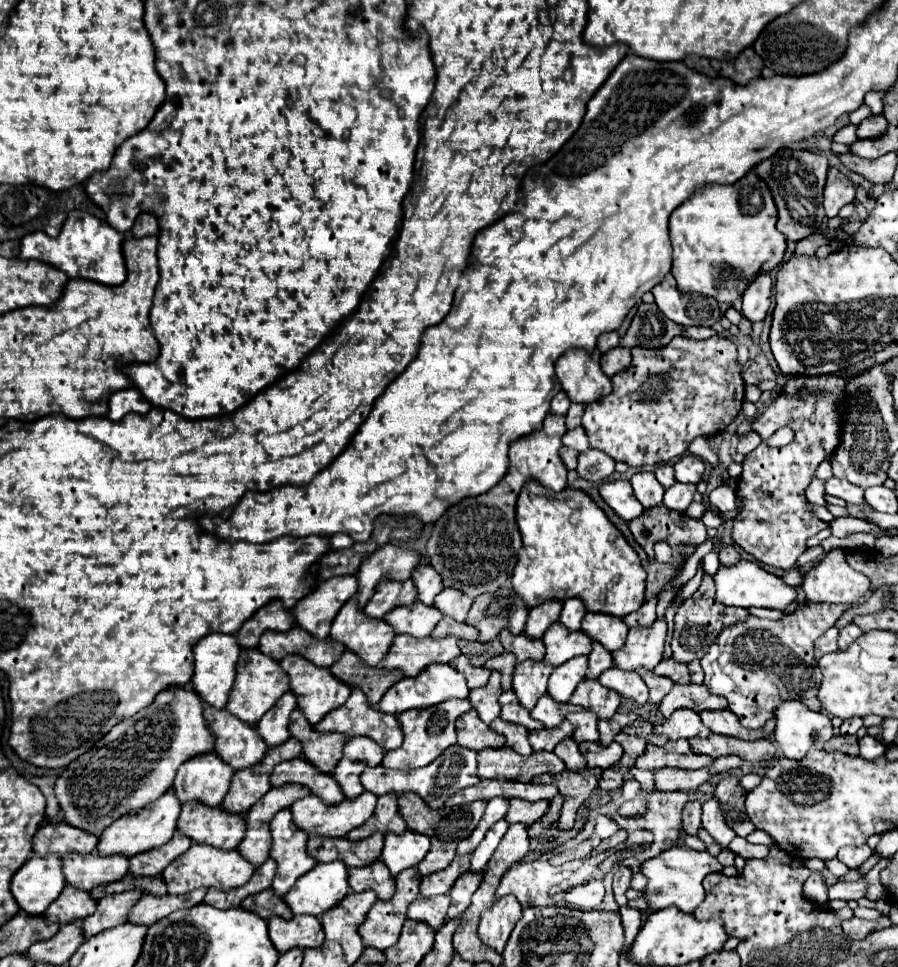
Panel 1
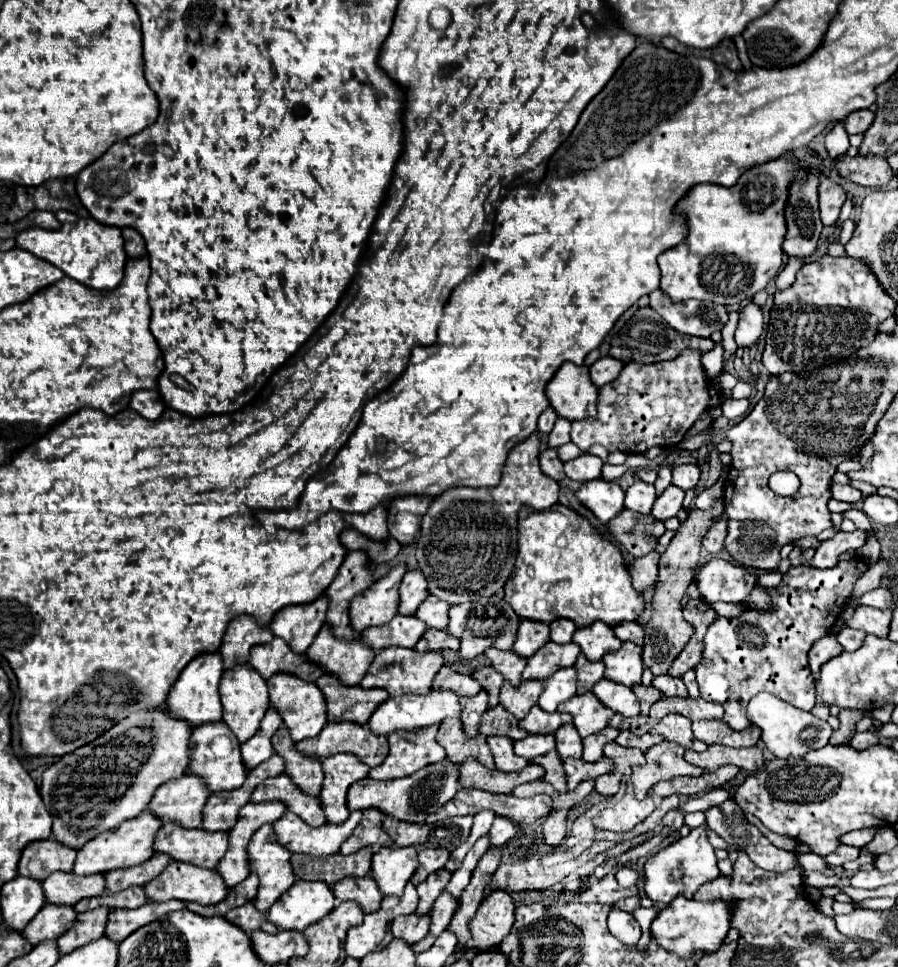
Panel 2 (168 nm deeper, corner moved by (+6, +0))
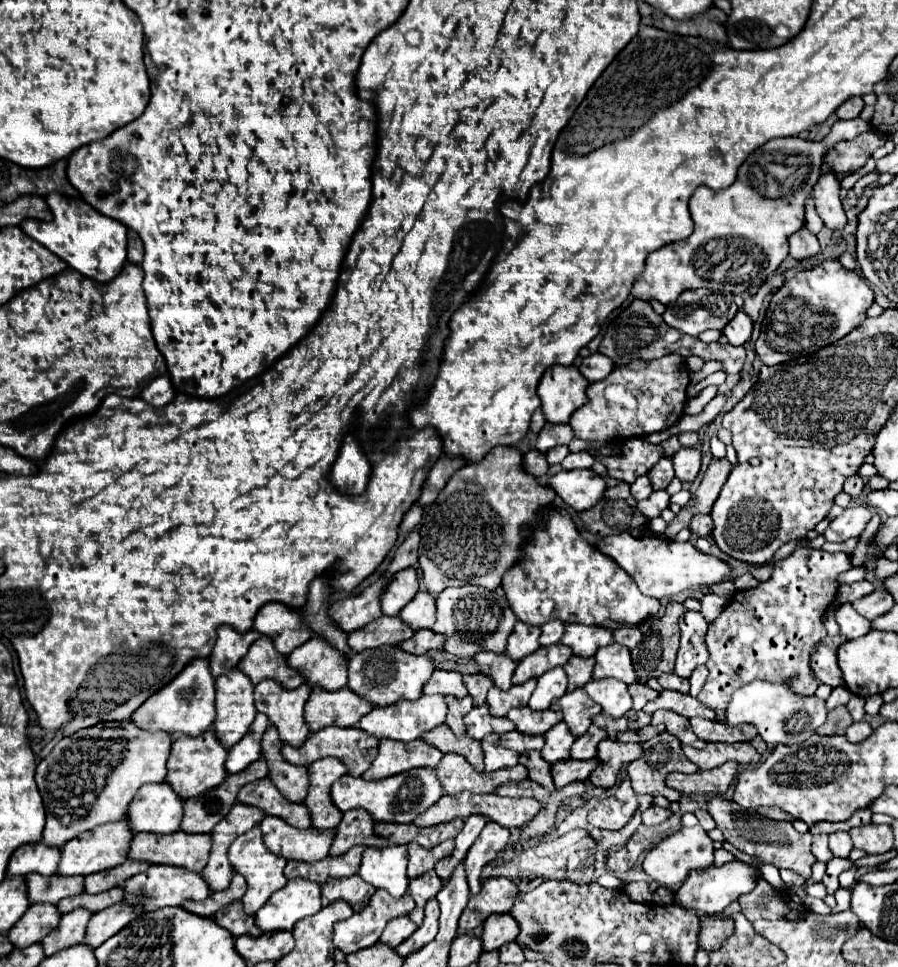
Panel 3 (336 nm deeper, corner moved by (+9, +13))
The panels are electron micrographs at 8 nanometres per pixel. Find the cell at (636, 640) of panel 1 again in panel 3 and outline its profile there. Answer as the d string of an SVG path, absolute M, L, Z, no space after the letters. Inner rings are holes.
M613 643L607 647L601 647L595 653L595 669L593 669L593 679L601 679L601 677L615 677L621 679L623 683L631 685L637 683L637 675L633 669L633 661L631 661L631 653L627 647Z

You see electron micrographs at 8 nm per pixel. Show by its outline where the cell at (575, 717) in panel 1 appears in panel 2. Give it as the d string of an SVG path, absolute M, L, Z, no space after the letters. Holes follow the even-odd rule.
M564 724L556 732L556 752L558 752L560 760L582 756L582 738L578 736L578 732L572 724Z

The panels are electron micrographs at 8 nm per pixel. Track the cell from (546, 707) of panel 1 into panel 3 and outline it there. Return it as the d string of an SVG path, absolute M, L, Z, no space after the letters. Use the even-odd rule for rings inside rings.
M517 707L511 709L507 713L507 717L515 723L515 727L521 733L529 733L529 735L543 735L545 731L549 731L553 725L557 725L559 721L563 721L563 713L561 711L553 711L553 709L545 709L545 711L533 711L529 707Z

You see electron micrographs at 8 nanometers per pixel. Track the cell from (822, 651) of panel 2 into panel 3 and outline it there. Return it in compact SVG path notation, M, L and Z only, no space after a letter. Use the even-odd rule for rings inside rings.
M827 635L811 651L811 669L813 669L815 677L829 687L843 685L843 679L839 675L839 667L837 667L837 659L835 659L837 647L843 641L845 641L843 635Z

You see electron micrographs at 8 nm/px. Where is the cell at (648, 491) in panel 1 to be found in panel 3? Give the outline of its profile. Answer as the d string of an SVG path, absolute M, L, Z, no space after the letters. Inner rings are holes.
M641 475L641 477L637 477L635 479L635 483L631 485L631 493L633 493L633 497L637 499L637 501L643 501L643 499L647 499L649 495L651 495L651 483L649 483L649 479L645 477L645 475Z

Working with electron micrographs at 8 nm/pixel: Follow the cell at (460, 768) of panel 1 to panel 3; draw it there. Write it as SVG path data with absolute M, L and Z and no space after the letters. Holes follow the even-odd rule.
M419 767L411 771L403 771L399 775L391 775L379 781L365 781L363 777L343 775L331 787L333 803L345 813L349 809L363 807L371 813L375 821L391 821L391 823L413 823L413 819L423 813L427 807L439 801L443 795L443 787L437 779L435 767Z

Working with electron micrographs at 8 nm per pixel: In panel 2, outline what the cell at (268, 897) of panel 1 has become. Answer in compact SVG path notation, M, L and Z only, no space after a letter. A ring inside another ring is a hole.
M246 902L244 906L230 910L224 918L230 924L242 928L246 934L252 934L254 930L262 930L262 932L268 932L268 934L276 934L278 932L278 928L274 928L274 924L268 922L266 912L256 910L252 902Z

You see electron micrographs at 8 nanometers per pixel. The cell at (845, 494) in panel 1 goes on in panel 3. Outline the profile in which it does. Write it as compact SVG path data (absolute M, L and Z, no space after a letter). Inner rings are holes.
M851 475L851 477L847 477L845 483L843 483L843 491L849 493L851 497L859 497L861 491L863 491L863 487L865 487L865 481L863 481L859 475Z

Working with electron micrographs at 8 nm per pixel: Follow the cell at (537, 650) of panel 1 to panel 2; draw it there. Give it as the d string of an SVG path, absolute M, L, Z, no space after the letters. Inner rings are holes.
M488 648L484 652L484 656L504 676L504 680L508 684L512 684L512 686L518 686L520 684L520 674L522 674L522 670L526 666L526 660L524 658L520 658L514 652L502 652L502 650L496 650L496 648Z

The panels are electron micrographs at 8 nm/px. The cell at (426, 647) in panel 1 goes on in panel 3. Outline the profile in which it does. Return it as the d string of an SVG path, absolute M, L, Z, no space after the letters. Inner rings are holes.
M383 645L351 657L347 687L373 705L391 705L399 699L419 699L433 669L435 665L431 659L427 659L427 655L413 655L397 645Z

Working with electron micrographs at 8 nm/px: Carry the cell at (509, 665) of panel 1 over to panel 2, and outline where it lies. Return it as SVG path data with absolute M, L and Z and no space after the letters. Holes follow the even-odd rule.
M486 666L486 668L478 670L478 672L474 672L472 676L480 682L482 690L488 692L488 696L490 696L488 708L494 708L494 706L498 704L498 692L500 692L500 686L502 686L502 682L504 682L502 676L498 676L498 672L496 672L492 666Z

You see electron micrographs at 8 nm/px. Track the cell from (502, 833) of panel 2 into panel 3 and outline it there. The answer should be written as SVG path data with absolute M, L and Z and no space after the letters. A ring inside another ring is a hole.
M487 821L481 835L477 837L477 841L471 845L467 859L465 859L465 871L467 871L469 889L473 895L481 887L479 873L481 873L483 865L493 861L497 857L497 853L507 845L507 841L509 841L509 829L495 821Z

